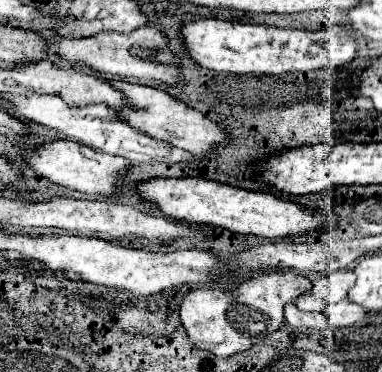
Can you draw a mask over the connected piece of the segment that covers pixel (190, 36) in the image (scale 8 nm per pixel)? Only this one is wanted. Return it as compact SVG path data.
M194 20L182 28L188 54L208 70L232 74L284 74L308 70L340 70L358 58L358 44L346 26L330 26L318 32L284 30L264 24L238 24L226 20Z

